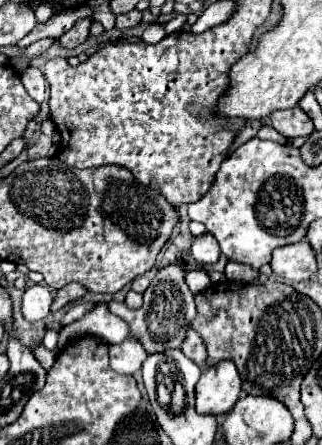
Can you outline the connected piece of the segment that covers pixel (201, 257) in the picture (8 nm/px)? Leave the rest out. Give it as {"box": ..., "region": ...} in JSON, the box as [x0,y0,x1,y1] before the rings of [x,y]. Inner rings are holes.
{"box":[191,233,221,265],"region":[[[209,233],[195,237],[193,239],[193,247],[191,247],[191,255],[199,265],[207,265],[207,263],[217,263],[221,251],[217,245],[217,239]]]}

